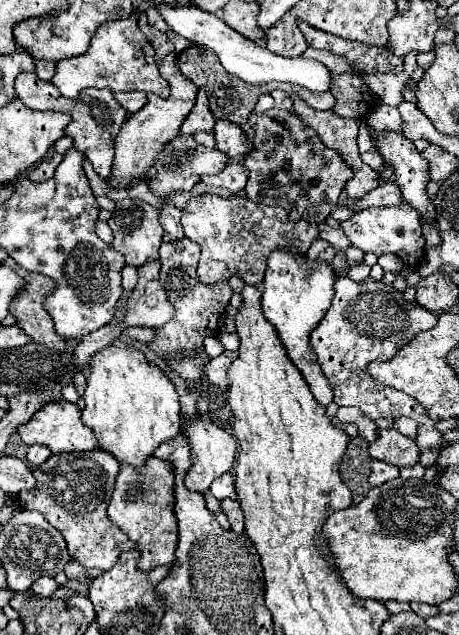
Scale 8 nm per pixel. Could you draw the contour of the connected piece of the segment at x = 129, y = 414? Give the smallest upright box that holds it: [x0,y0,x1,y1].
[83,344,181,468]

